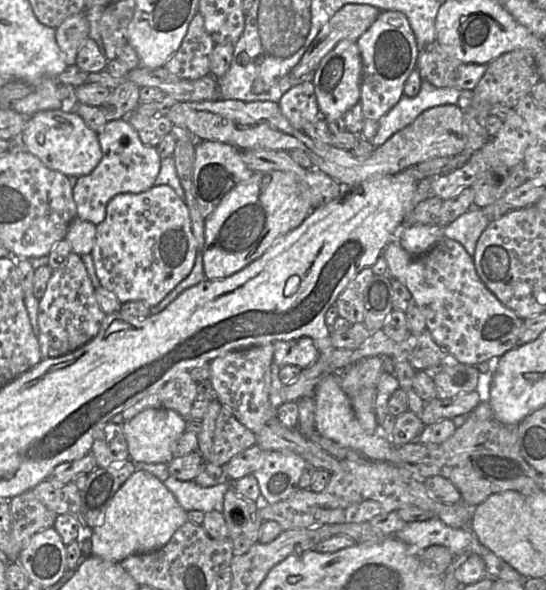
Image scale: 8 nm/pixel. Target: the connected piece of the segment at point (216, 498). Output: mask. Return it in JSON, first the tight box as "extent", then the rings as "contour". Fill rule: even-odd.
{"extent":[163,476,232,513],"contour":[[[171,476],[163,483],[185,511],[199,510],[204,513],[213,510],[223,512],[224,495],[232,485],[226,480],[212,487],[201,487],[193,480],[180,481]]]}

